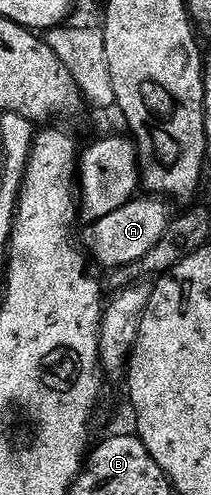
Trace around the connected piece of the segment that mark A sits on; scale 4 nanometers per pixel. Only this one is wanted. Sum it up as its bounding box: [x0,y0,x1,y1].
[84,194,174,270]

